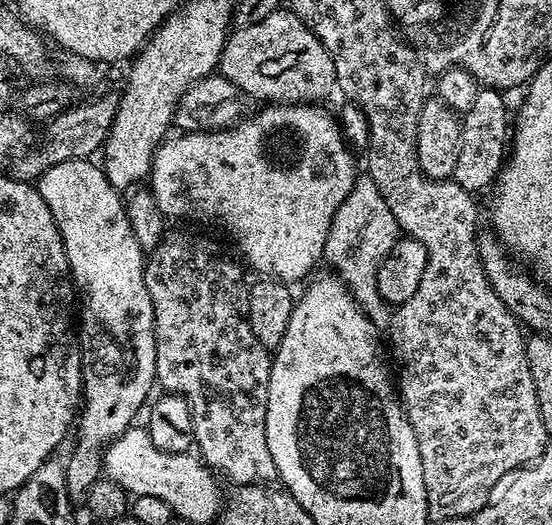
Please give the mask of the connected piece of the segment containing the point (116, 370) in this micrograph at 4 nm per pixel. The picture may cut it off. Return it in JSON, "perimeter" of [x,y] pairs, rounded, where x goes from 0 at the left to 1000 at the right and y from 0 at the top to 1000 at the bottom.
{"perimeter":[[[165,301],[121,303],[120,307],[112,307],[111,310],[98,312],[98,316],[94,316],[94,318],[85,318],[83,324],[76,331],[72,331],[72,339],[69,343],[69,362],[71,362],[72,373],[76,375],[76,383],[83,383],[83,390],[91,398],[91,406],[94,408],[94,411],[98,413],[98,421],[105,429],[105,444],[116,455],[116,472],[120,474],[120,497],[123,499],[123,512],[129,522],[136,552],[139,556],[143,556],[143,560],[145,560],[145,554],[149,560],[152,560],[152,564],[149,564],[147,570],[145,570],[145,564],[141,570],[141,651],[145,657],[145,720],[149,724],[149,781],[143,785],[141,811],[136,815],[136,821],[139,819],[138,821],[138,846],[132,848],[130,861],[125,863],[123,874],[120,872],[120,880],[116,882],[116,899],[120,901],[120,924],[123,926],[123,945],[127,947],[127,954],[132,958],[132,962],[158,960],[159,933],[163,931],[163,924],[170,924],[170,916],[178,916],[185,909],[185,899],[188,893],[188,857],[192,857],[196,853],[196,846],[201,844],[205,836],[210,836],[212,832],[216,832],[216,829],[221,827],[223,821],[232,819],[232,815],[241,808],[241,802],[245,798],[239,798],[239,796],[243,796],[245,790],[252,787],[254,773],[257,773],[255,775],[255,783],[257,783],[257,777],[263,773],[263,770],[266,770],[270,766],[272,750],[268,752],[268,743],[274,741],[275,730],[277,730],[277,737],[279,737],[279,731],[284,728],[284,720],[283,720],[283,636],[279,634],[279,619],[275,617],[275,613],[279,611],[279,596],[275,594],[275,575],[272,573],[272,558],[264,550],[264,535],[261,533],[261,503],[264,499],[264,478],[252,470],[250,459],[245,457],[245,446],[237,440],[236,421],[230,419],[230,406],[225,404],[225,381],[221,377],[219,366],[212,364],[210,358],[207,358],[199,352],[199,345],[188,333],[187,316],[174,312],[174,318],[172,318],[172,314],[167,312],[167,309],[168,309],[168,305]]]}

